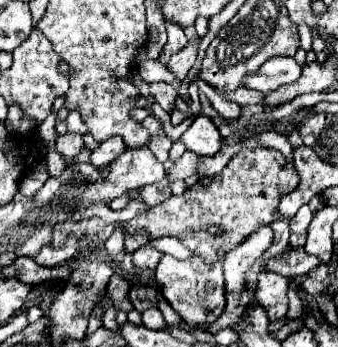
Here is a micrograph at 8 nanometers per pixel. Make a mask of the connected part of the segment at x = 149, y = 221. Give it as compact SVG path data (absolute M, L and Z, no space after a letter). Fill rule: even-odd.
M243 147L239 153L235 153L231 157L231 161L225 165L225 169L219 175L213 177L205 177L201 181L197 181L193 187L189 187L181 197L169 197L163 203L151 207L147 213L137 215L135 219L129 221L127 231L131 235L135 235L139 229L147 231L149 239L157 239L157 237L177 237L187 249L191 249L195 255L201 255L203 259L213 259L219 261L219 251L233 251L237 245L241 245L255 229L269 225L273 219L279 219L279 215L275 213L275 207L279 205L281 195L291 193L293 189L297 189L299 185L299 175L297 171L287 163L287 159L281 155L281 151L271 149L271 147ZM209 227L219 227L221 233L211 233L207 231Z

